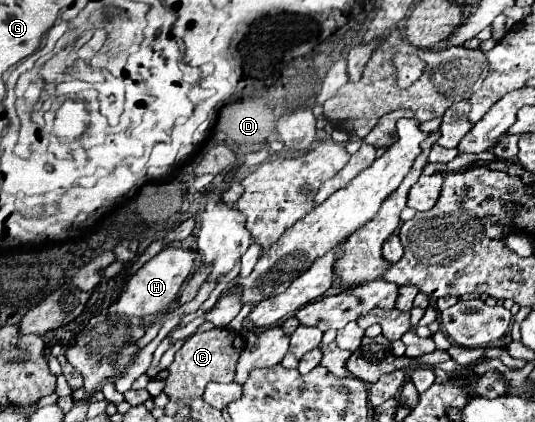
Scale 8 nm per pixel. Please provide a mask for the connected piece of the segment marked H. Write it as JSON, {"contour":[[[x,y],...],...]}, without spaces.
{"contour":[[[167,247],[161,253],[157,253],[151,261],[141,265],[125,283],[125,289],[121,297],[109,307],[109,311],[115,315],[127,315],[127,317],[145,317],[145,315],[157,315],[165,311],[175,299],[179,289],[183,287],[183,281],[193,271],[193,253],[179,249],[179,247]]]}

